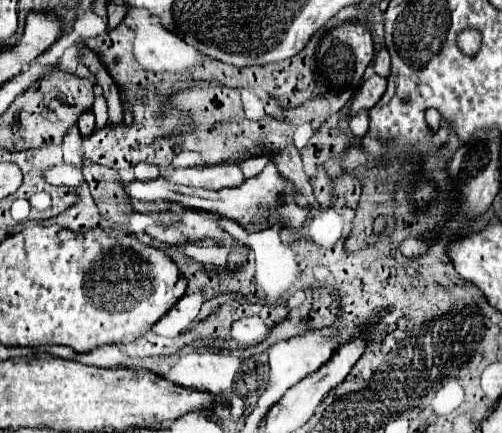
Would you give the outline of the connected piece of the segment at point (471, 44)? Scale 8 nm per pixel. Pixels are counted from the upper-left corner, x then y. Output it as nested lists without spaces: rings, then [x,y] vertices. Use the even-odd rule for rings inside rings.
[[[466,29],[466,33],[462,33],[460,37],[458,37],[458,45],[460,45],[460,49],[464,51],[464,53],[474,53],[474,51],[478,51],[478,47],[480,47],[480,33],[476,33],[476,31],[472,31],[472,29]]]

